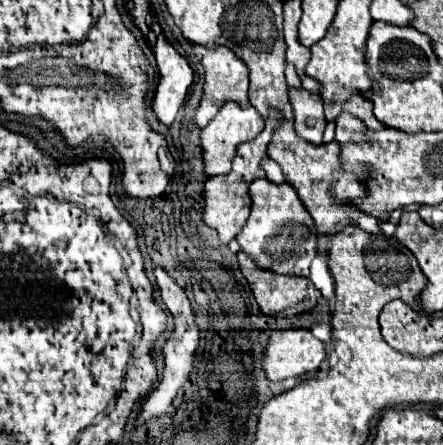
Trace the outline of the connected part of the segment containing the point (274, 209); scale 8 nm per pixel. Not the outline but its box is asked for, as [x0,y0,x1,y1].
[238,179,318,277]

